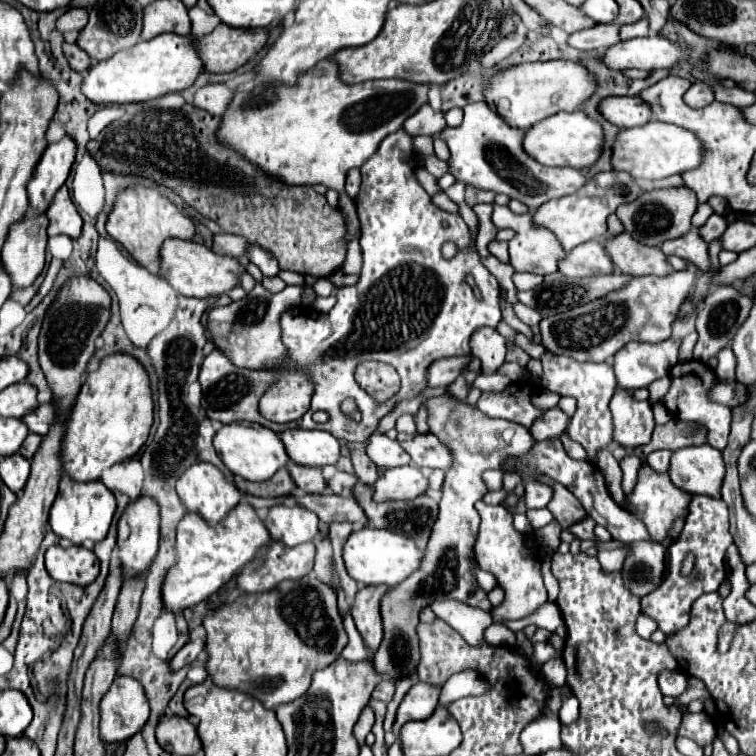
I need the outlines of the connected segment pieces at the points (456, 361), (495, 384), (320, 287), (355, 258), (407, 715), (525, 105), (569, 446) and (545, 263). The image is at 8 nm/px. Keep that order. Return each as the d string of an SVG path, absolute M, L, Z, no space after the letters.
M471 355L469 357L449 357L449 359L435 361L429 367L429 373L427 373L429 387L449 387L467 369L469 361L471 361Z
M491 373L491 375L479 375L473 385L481 391L501 391L503 387L507 389L509 383L511 383L509 377L505 377L505 385L503 385L503 377L499 373Z
M321 277L321 279L313 285L313 289L315 289L315 293L317 293L319 297L329 297L329 295L335 291L335 285L333 285L329 279Z
M356 237L347 243L347 257L341 265L343 273L357 275L361 271L361 247L359 247L359 238Z
M417 681L409 689L409 693L405 695L405 699L401 701L401 705L397 709L393 733L399 737L399 729L403 727L403 723L413 721L413 719L427 719L437 707L439 693L441 693L441 689L437 689L435 685L427 685L423 681Z
M545 61L545 63L519 63L495 73L485 89L485 101L497 111L511 127L529 129L537 121L551 117L559 111L577 111L595 91L595 77L573 61Z
M561 433L561 443L565 447L565 451L573 457L573 459L587 459L585 449L581 445L577 445L577 441L569 441L569 437L565 437L565 433Z
M493 205L493 215L491 220L498 229L513 229L517 235L509 241L509 263L513 265L515 271L527 271L527 273L537 273L537 275L549 275L553 271L557 271L557 263L561 257L565 257L565 251L561 249L557 237L545 229L545 227L537 227L533 225L529 215L515 215L509 207L501 207L501 205Z

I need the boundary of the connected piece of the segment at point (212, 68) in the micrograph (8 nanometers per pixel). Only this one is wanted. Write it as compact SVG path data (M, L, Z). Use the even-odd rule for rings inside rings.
M219 23L213 33L195 37L197 51L209 73L231 73L255 57L267 43L269 29L233 29Z

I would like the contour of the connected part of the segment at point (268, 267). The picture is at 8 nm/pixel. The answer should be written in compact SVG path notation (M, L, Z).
M251 245L249 261L255 263L263 271L265 277L275 277L279 273L279 265L277 265L277 259L273 257L273 253L269 253L257 245Z

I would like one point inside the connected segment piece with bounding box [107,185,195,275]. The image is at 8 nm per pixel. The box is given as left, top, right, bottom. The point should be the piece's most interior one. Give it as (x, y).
(142, 219)

